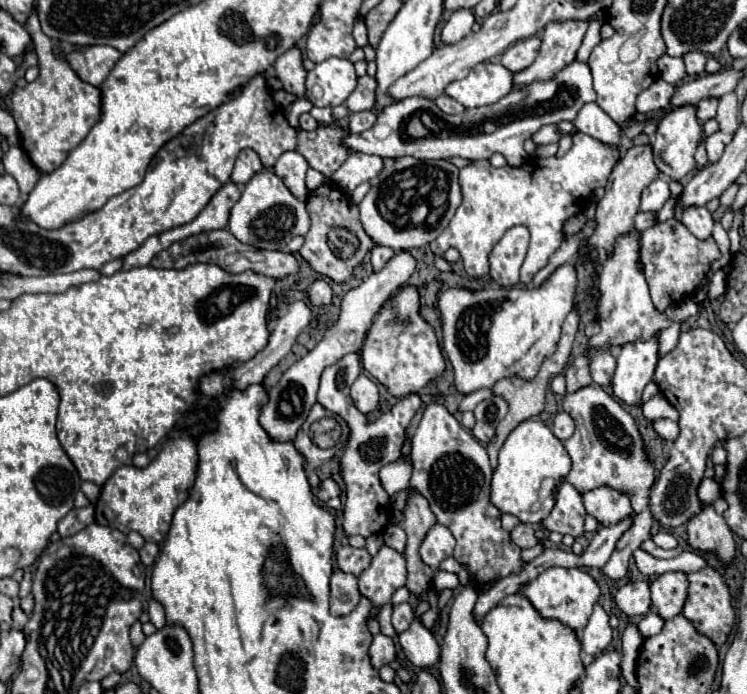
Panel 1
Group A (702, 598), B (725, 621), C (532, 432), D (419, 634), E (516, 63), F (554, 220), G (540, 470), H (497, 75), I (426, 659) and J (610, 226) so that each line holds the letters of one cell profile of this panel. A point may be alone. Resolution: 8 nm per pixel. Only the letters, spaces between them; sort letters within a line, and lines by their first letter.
A B
C G
D I
E
F
H
J

